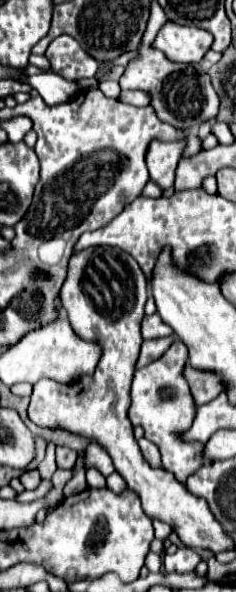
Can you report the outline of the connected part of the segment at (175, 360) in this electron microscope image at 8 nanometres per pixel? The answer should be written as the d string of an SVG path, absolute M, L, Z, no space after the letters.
M175 339L175 343L165 351L163 357L155 359L151 365L145 365L135 371L131 385L131 407L129 421L131 425L141 425L145 429L145 437L153 441L163 457L163 469L171 471L181 483L203 465L201 451L203 443L183 443L177 439L177 433L187 429L195 415L195 405L191 401L191 391L187 389L187 381L183 381L183 365L187 357L187 347Z

